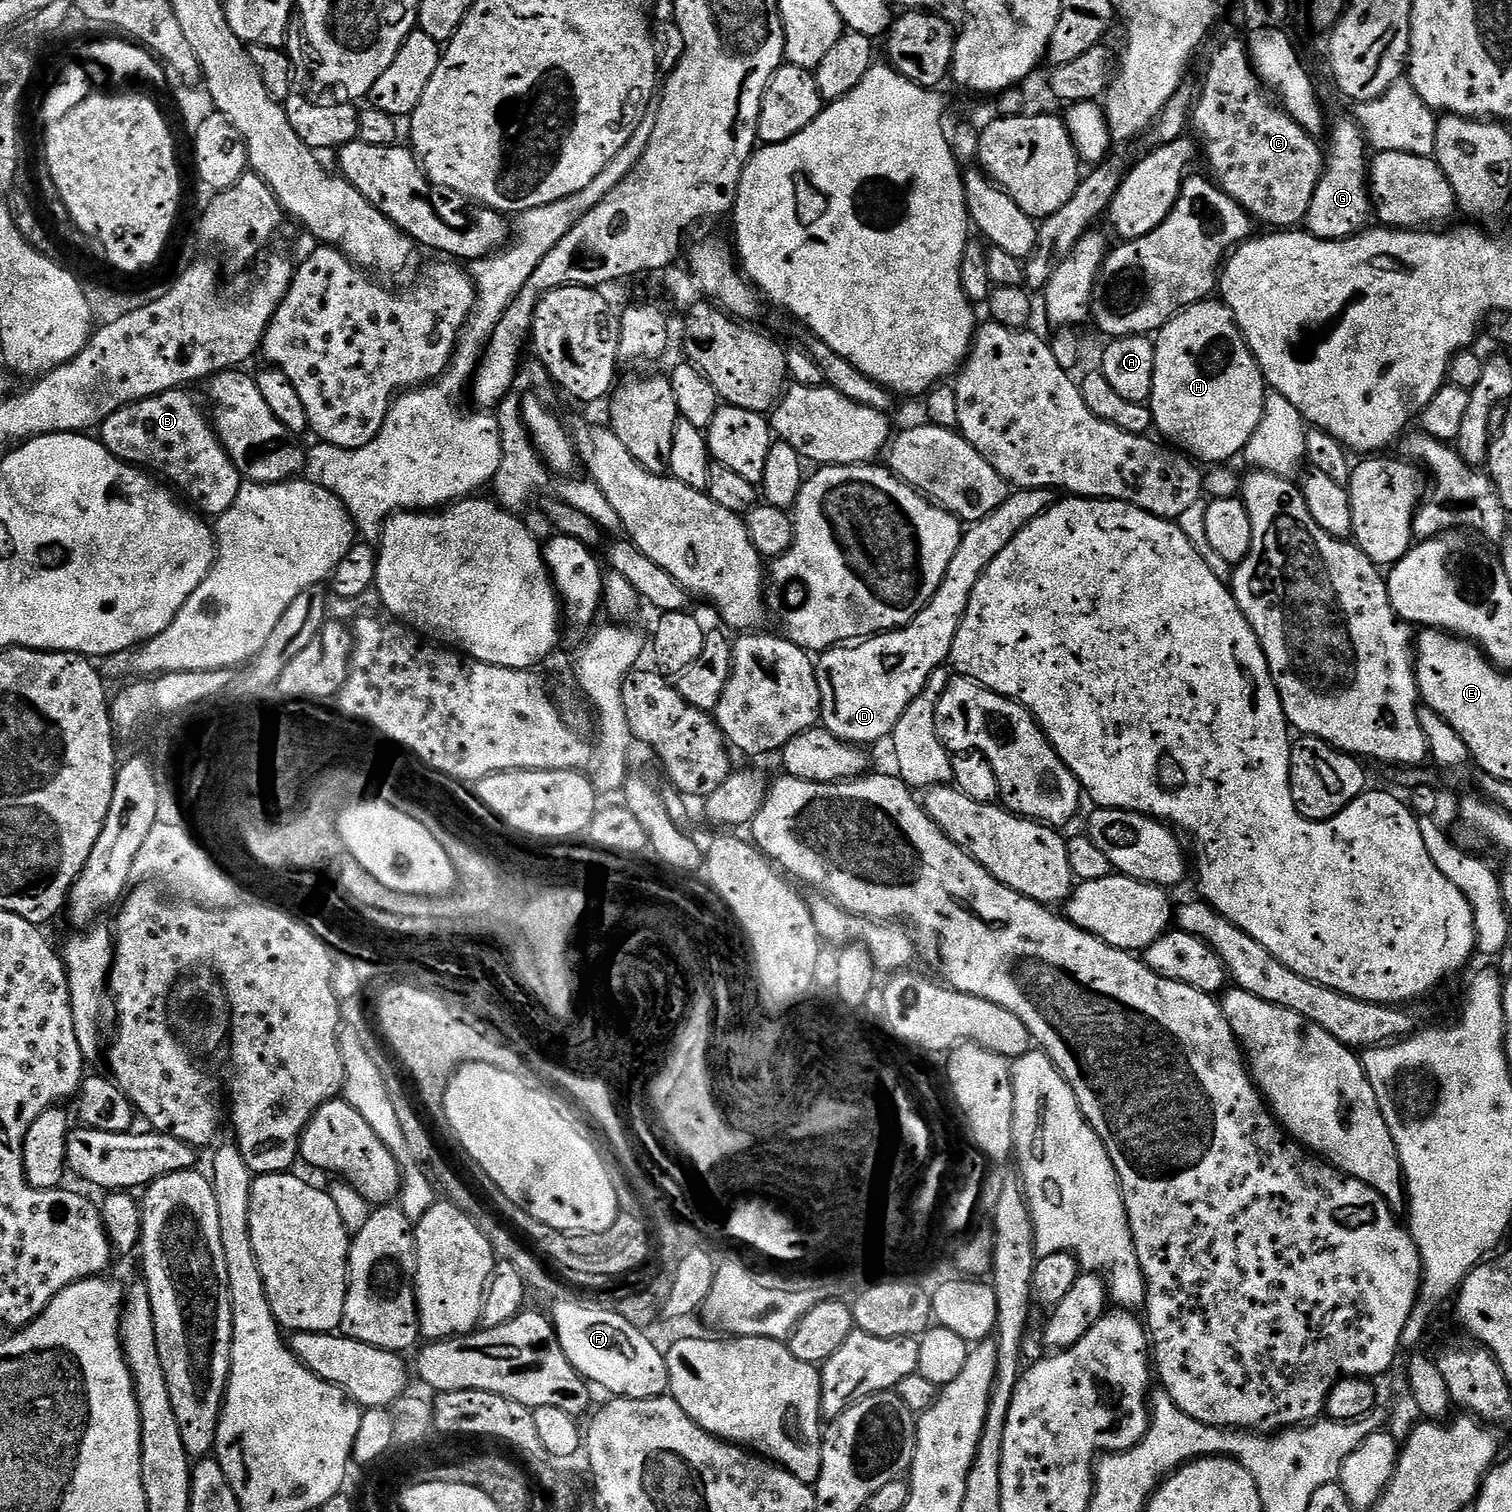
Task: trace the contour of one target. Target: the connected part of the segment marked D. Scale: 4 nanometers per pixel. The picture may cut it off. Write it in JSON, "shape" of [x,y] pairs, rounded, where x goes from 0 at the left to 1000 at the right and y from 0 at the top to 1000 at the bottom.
{"shape":[[[675,323],[670,326],[670,328],[669,326],[665,327],[664,331],[655,337],[652,343],[644,344],[637,350],[634,364],[631,364],[631,369],[628,369],[628,374],[626,374],[626,380],[620,390],[601,413],[542,432],[539,437],[542,460],[542,478],[547,484],[564,493],[575,493],[574,492],[579,492],[581,489],[587,490],[589,487],[599,467],[602,467],[602,464],[604,464],[606,460],[612,454],[614,446],[629,435],[631,419],[634,419],[634,414],[639,406],[642,393],[644,388],[647,388],[647,382],[649,382],[652,374],[655,374],[655,372],[657,372],[657,369],[660,369],[660,366],[665,364],[665,361],[668,361],[669,356],[679,348],[681,348],[681,345],[684,345],[684,343],[688,341],[700,331],[699,326],[694,323]]]}

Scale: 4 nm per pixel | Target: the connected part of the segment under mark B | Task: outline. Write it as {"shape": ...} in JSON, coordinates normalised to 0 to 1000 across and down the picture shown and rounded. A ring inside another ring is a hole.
{"shape":[[[126,259],[108,259],[104,262],[89,266],[86,269],[81,269],[81,271],[73,274],[73,276],[70,276],[66,281],[65,290],[67,294],[70,295],[70,298],[73,298],[73,300],[75,300],[79,304],[83,304],[85,307],[93,311],[97,311],[99,313],[108,316],[117,326],[122,325],[128,331],[126,333],[136,342],[144,343],[149,337],[152,337],[152,335],[155,335],[155,329],[157,329],[160,315],[155,308],[155,306],[149,300],[147,292],[143,289],[143,284],[140,282],[136,268],[134,267],[132,268],[124,259]]]}

